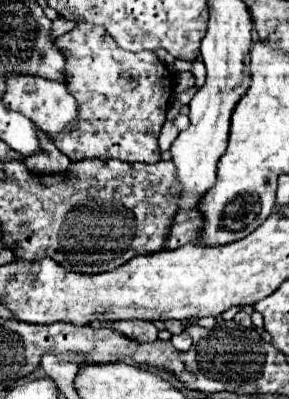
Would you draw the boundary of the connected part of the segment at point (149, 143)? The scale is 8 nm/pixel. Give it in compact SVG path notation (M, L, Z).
M75 24L73 30L59 36L55 46L63 50L65 56L65 86L69 94L75 98L79 106L79 118L71 130L63 130L53 138L55 146L61 154L65 154L71 162L85 158L117 158L123 162L145 162L155 164L161 160L161 150L157 144L159 132L165 124L165 114L173 96L171 72L159 62L155 52L127 52L103 30L103 26L95 24Z

